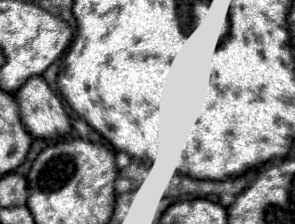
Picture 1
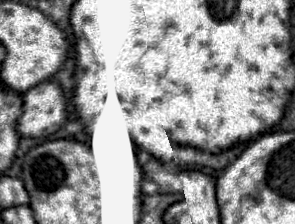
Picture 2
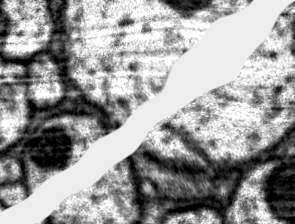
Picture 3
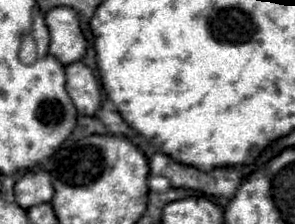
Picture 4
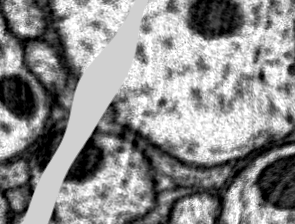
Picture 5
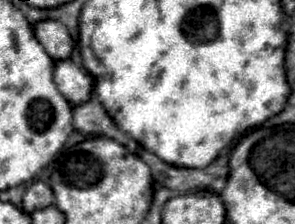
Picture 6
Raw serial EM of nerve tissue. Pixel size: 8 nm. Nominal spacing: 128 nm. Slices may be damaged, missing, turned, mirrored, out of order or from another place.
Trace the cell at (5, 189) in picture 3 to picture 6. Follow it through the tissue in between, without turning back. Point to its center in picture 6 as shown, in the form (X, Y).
(49, 222)

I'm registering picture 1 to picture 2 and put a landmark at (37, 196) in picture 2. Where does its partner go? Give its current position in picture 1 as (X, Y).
(37, 194)

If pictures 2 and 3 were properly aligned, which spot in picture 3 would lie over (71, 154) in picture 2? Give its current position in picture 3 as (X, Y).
(76, 129)

